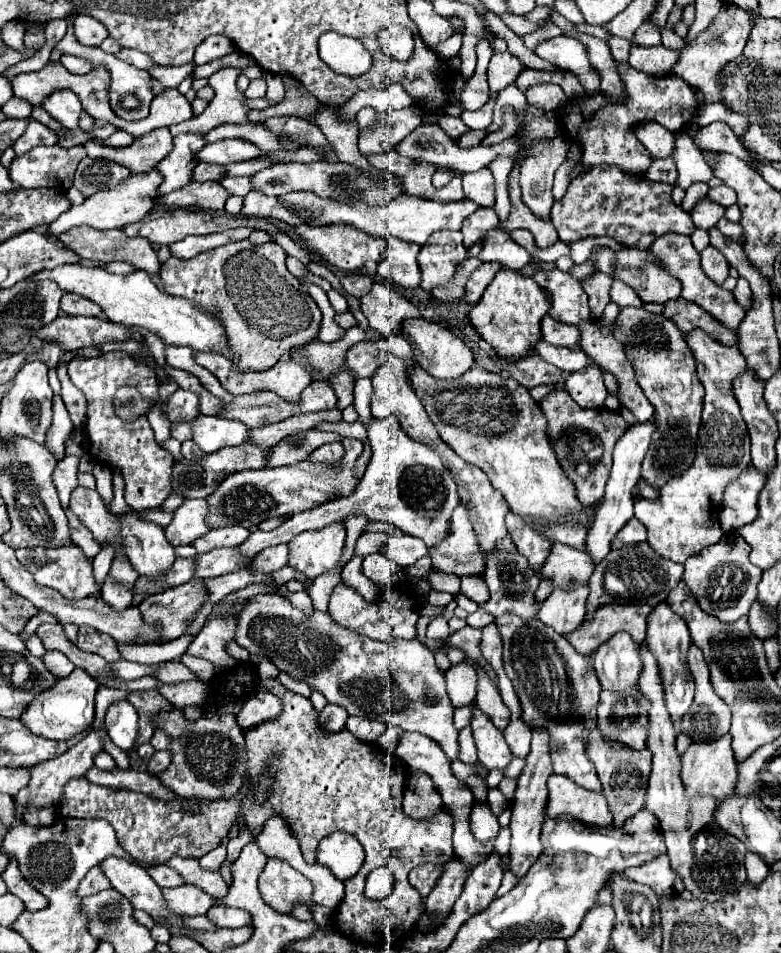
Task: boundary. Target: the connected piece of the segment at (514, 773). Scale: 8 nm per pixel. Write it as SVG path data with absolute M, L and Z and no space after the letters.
M514 758L514 760L508 764L508 768L504 770L504 776L506 776L506 778L518 778L518 776L522 774L522 770L524 770L524 758Z

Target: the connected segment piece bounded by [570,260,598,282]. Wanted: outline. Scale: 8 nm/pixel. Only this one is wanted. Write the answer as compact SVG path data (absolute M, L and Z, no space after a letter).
M586 260L584 264L576 264L576 266L572 266L572 268L570 268L570 274L572 274L578 282L582 282L582 280L590 278L596 270L598 270L598 268L596 268L590 260Z

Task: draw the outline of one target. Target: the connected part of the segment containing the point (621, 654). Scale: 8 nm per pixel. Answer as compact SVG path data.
M618 632L596 650L596 676L602 688L630 688L636 686L642 660L638 654L640 646L626 632Z

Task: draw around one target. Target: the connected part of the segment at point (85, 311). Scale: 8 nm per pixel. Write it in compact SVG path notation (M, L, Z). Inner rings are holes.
M64 294L60 300L60 310L64 314L72 314L72 316L102 318L102 310L98 308L98 304L86 300L86 298L78 298L78 294Z

